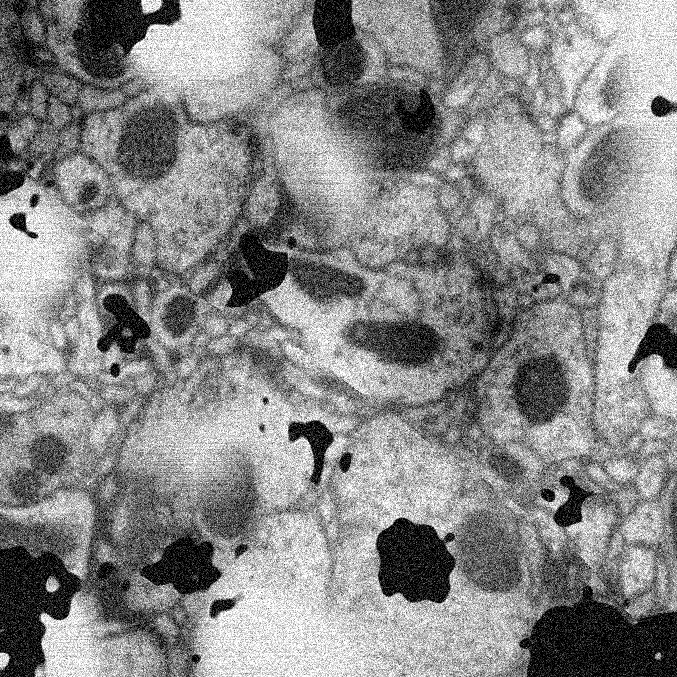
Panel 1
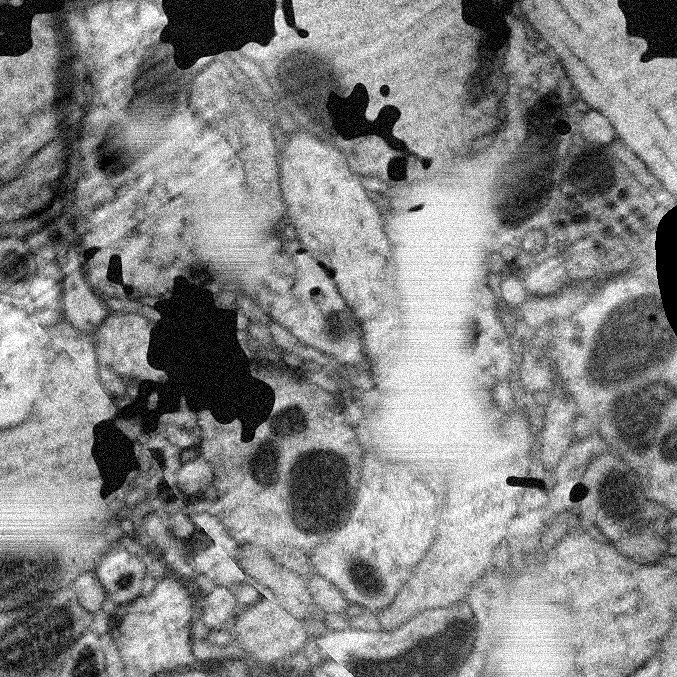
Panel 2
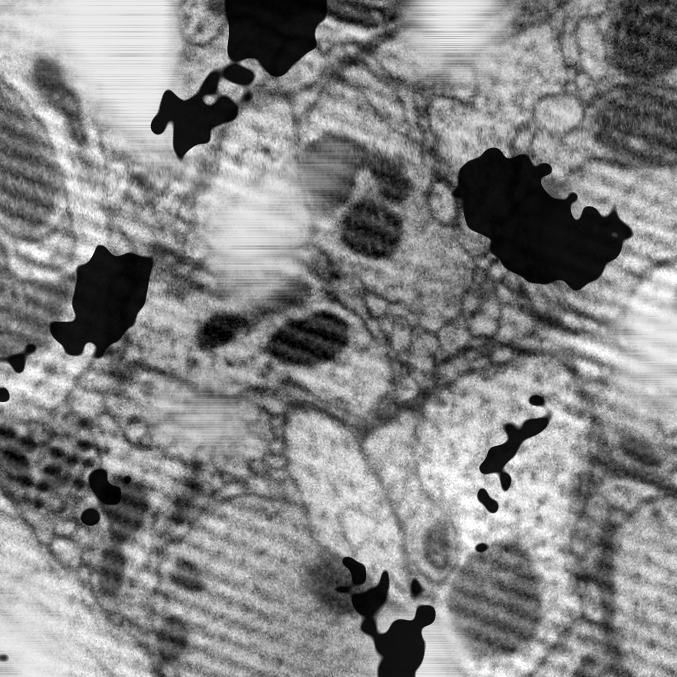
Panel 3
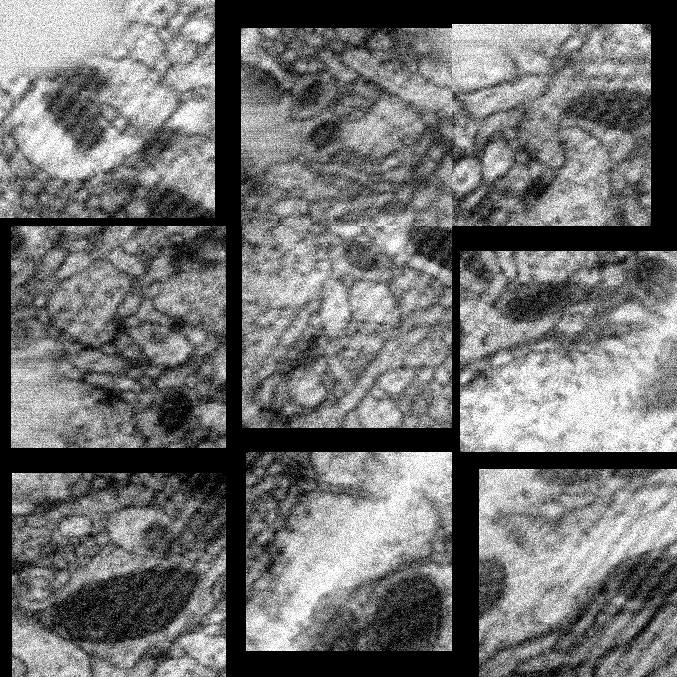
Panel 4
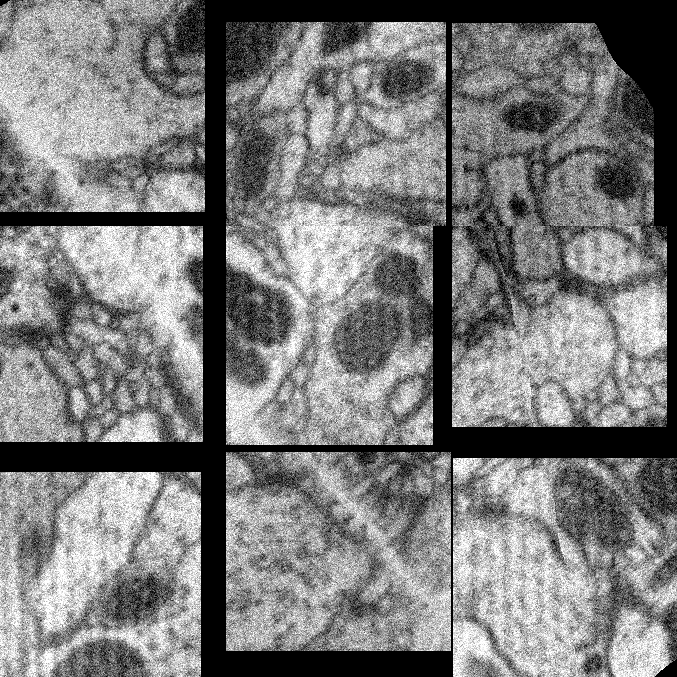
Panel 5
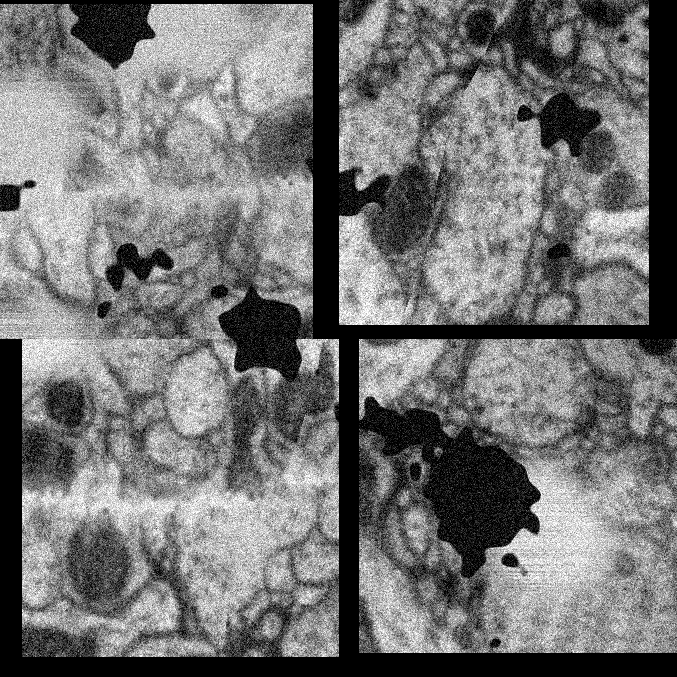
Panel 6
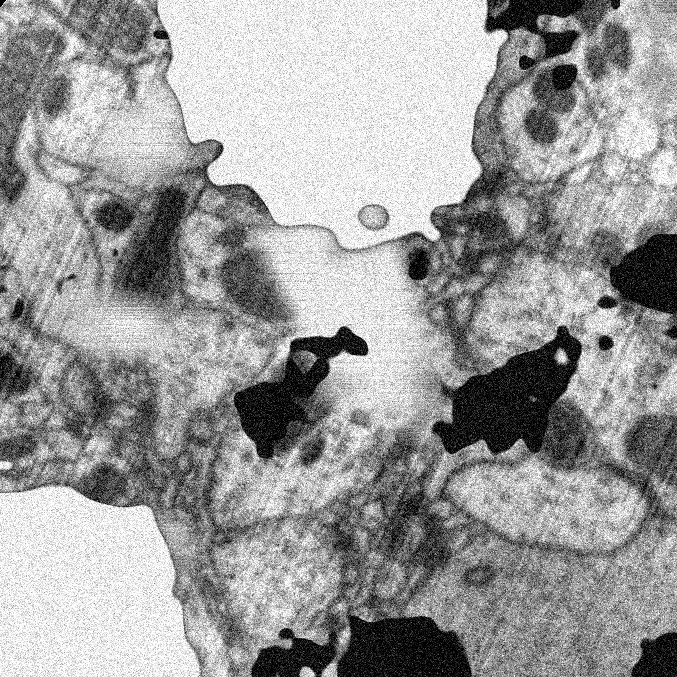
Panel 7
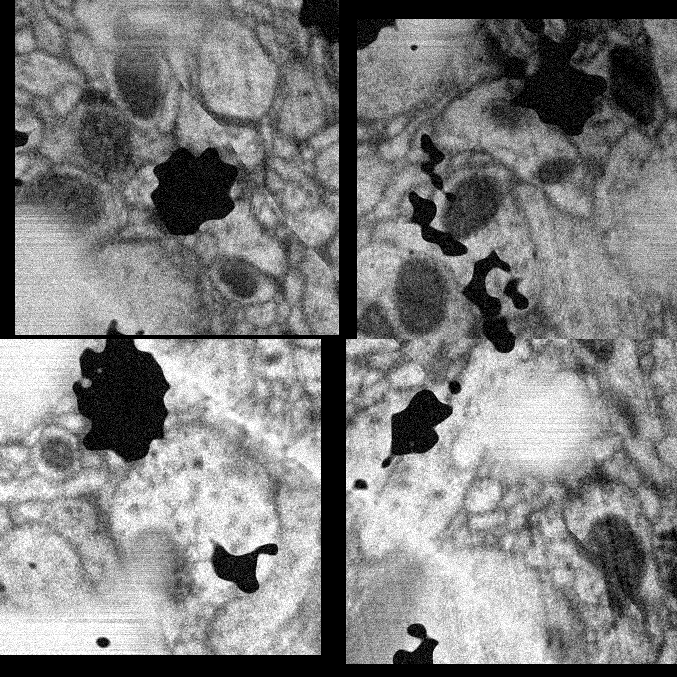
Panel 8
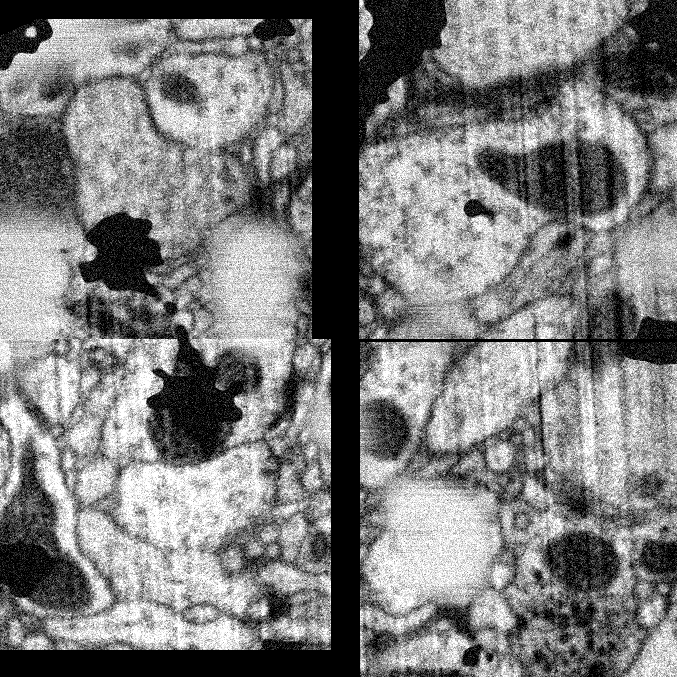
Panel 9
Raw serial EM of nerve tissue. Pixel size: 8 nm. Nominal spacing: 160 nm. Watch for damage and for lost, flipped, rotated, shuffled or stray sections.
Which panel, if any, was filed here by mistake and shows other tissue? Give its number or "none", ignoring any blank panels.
4

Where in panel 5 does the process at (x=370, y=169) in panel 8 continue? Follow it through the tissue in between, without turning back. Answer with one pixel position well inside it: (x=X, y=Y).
(x=535, y=249)

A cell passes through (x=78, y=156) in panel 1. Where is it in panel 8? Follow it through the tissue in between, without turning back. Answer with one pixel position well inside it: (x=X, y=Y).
(x=239, y=238)

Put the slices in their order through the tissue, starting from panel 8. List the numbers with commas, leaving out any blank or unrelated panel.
8, 2, 9, 3, 5, 7, 6, 1

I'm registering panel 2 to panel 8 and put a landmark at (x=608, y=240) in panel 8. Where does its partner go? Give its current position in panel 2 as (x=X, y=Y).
(x=505, y=542)

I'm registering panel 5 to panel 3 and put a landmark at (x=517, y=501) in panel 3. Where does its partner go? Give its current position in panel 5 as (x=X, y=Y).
(x=196, y=656)

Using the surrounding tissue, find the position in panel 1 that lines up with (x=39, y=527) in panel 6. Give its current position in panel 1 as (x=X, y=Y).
(x=379, y=192)

